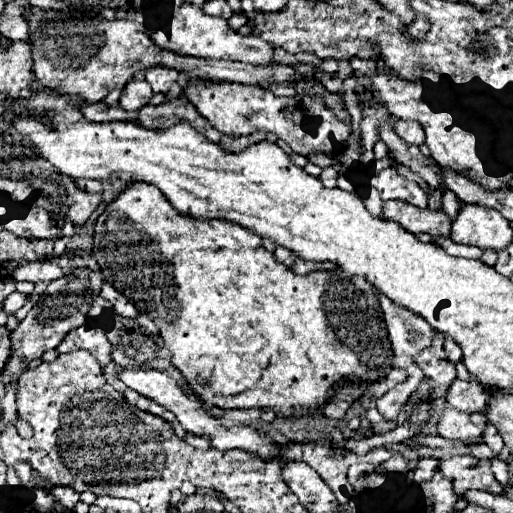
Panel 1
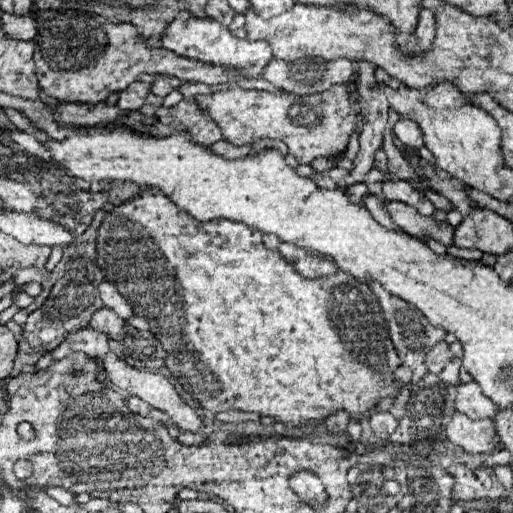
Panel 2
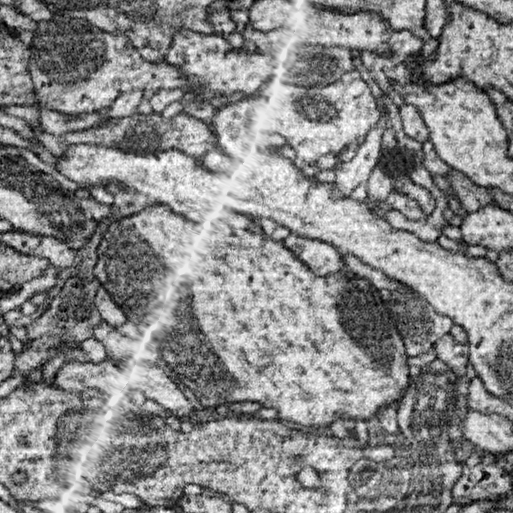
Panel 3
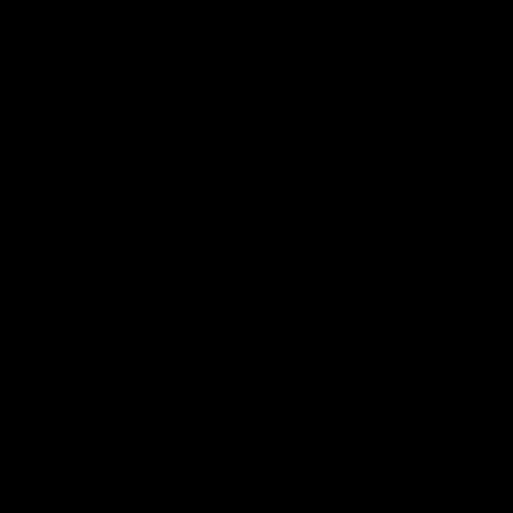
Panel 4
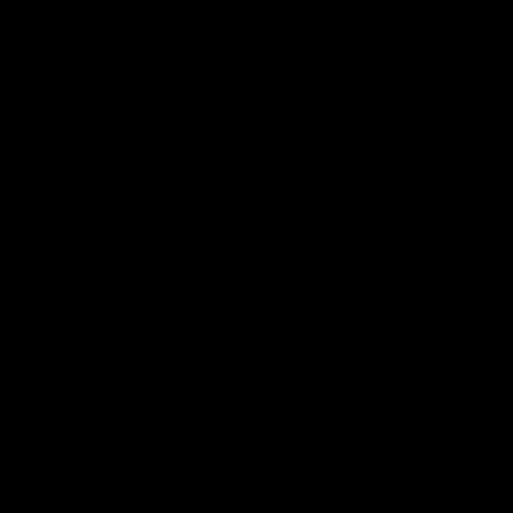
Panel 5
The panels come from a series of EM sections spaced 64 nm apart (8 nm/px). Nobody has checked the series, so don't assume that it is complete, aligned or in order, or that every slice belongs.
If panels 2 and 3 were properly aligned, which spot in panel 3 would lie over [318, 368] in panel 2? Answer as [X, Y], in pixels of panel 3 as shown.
[322, 360]

